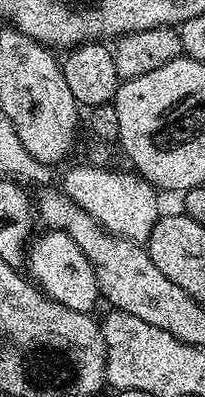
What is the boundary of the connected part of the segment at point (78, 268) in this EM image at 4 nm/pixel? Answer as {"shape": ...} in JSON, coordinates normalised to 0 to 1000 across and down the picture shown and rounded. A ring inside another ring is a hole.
{"shape":[[[229,579],[190,602],[180,599],[146,612],[122,640],[122,670],[151,678],[146,698],[161,703],[166,718],[229,748],[288,761],[317,776],[410,786],[459,783],[463,758],[488,758],[493,743],[473,695],[415,645],[415,635],[395,635],[395,625],[376,625],[366,607],[293,579]]]}

